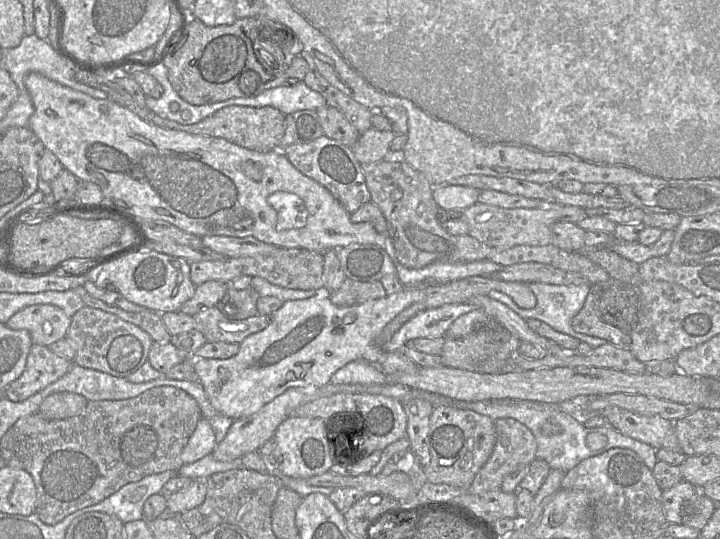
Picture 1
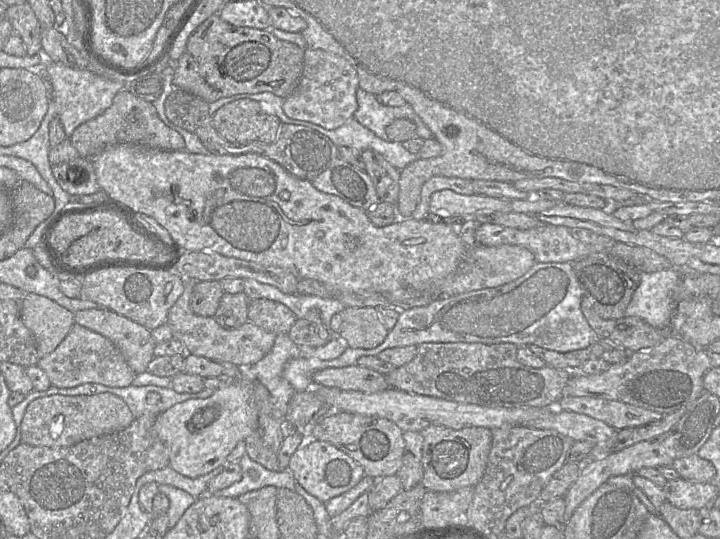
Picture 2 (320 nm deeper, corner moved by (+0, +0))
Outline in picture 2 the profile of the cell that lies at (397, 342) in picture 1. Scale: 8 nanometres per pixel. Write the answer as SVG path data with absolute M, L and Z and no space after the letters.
M536 262L523 276L493 288L484 288L434 299L425 306L401 310L395 326L388 331L385 340L375 348L361 349L347 347L342 355L333 360L317 358L296 358L290 360L283 371L284 378L296 392L313 387L312 376L326 368L341 368L356 365L363 356L377 356L380 352L394 347L404 347L422 343L512 343L518 347L534 344L557 352L570 352L587 348L595 341L595 333L581 311L583 291L570 262Z

